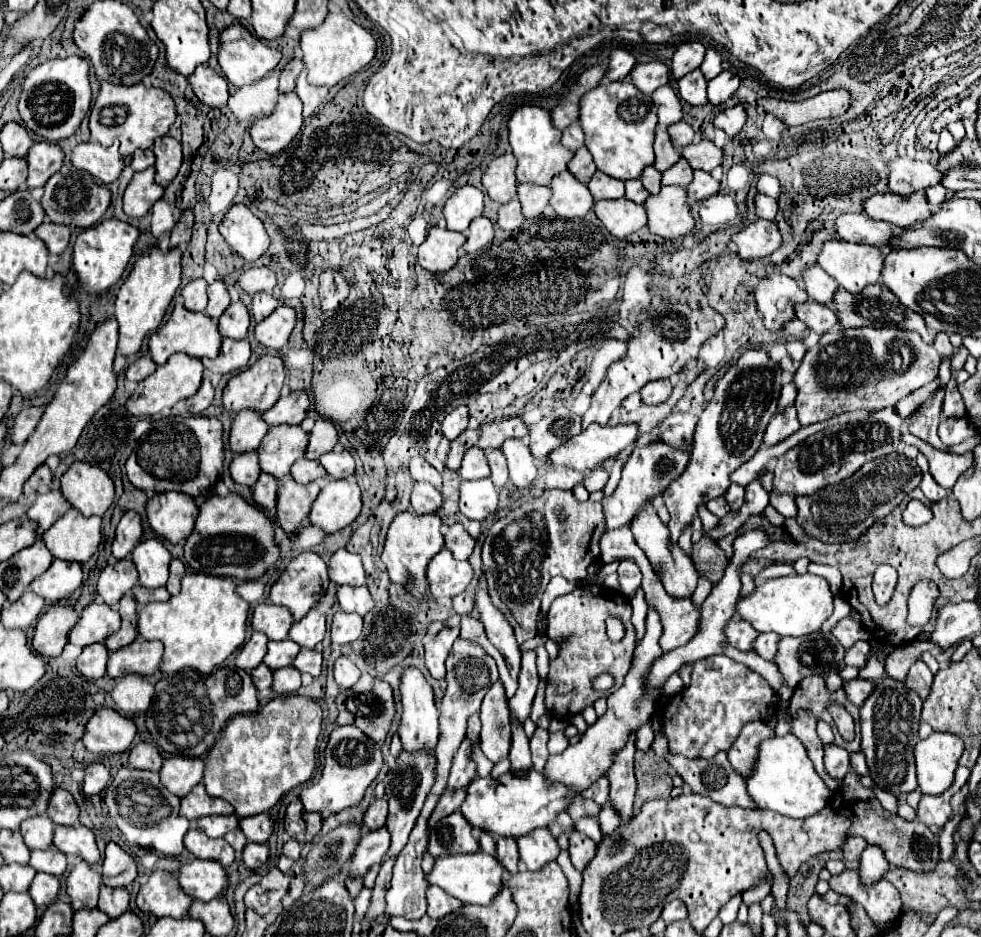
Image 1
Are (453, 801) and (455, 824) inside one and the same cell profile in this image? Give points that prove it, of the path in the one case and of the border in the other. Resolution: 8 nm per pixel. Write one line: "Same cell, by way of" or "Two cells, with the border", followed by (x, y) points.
Two cells, with the border (429, 828), (435, 827), (438, 824), (438, 821), (441, 821), (444, 817), (451, 815), (452, 813), (454, 813), (454, 811), (461, 810)

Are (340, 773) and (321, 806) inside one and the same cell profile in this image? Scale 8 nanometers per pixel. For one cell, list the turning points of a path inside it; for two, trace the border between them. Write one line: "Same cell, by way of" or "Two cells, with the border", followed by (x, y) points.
Same cell, by way of (325, 803)

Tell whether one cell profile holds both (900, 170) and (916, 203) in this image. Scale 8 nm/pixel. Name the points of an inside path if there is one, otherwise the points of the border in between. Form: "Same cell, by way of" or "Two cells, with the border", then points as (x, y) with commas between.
Two cells, with the border (889, 192), (902, 194), (903, 196), (910, 196), (912, 193), (917, 193), (919, 190), (925, 192)

